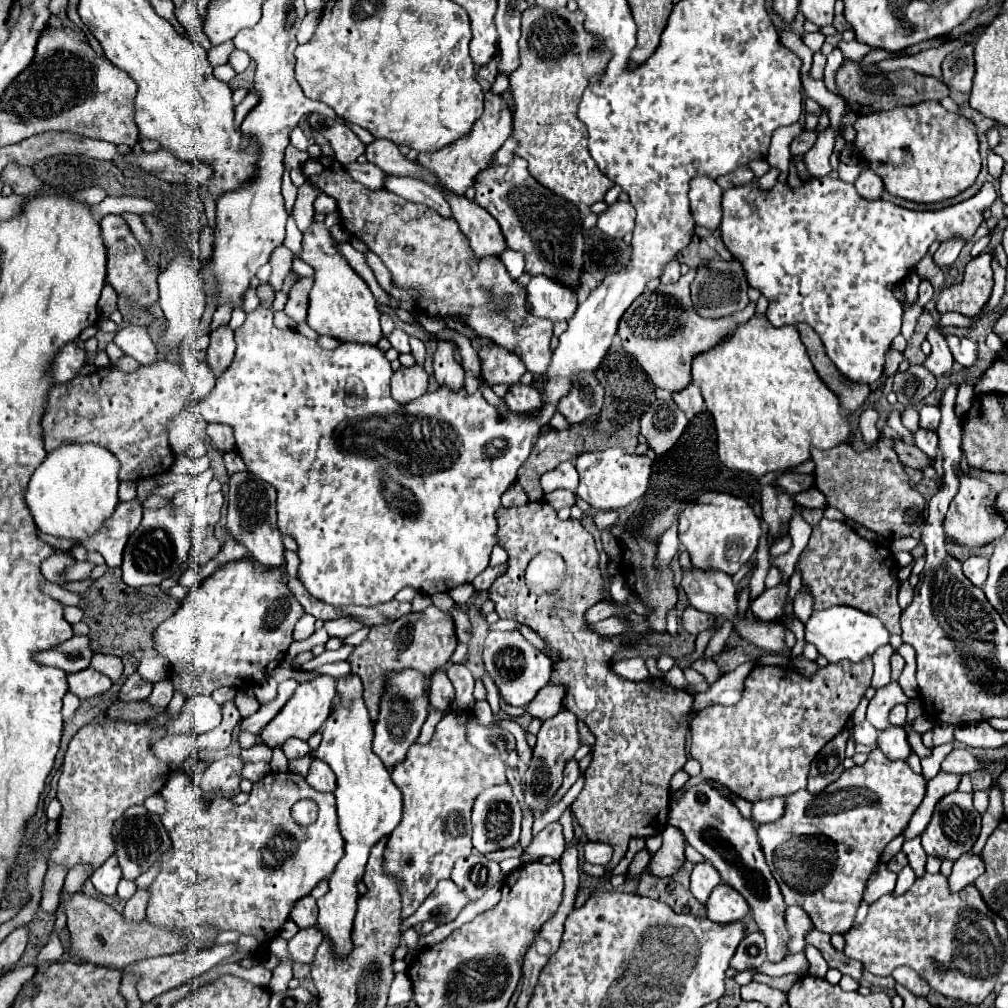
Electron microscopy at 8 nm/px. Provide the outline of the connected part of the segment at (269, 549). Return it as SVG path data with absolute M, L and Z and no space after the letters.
M234 472L230 476L230 492L228 492L228 532L234 536L238 544L248 548L250 556L264 566L282 566L284 564L284 544L282 534L276 526L276 490L254 474Z

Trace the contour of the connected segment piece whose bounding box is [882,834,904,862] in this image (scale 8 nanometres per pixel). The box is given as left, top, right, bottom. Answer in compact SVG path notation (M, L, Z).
M898 834L886 848L884 848L884 854L882 854L882 862L888 862L896 852L900 852L900 848L902 848L902 844L904 844L904 834Z

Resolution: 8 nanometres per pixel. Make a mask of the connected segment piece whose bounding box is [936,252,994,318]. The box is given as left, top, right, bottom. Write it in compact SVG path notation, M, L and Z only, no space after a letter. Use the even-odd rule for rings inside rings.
M982 252L980 256L972 258L966 264L964 270L964 280L956 286L944 288L938 296L938 310L940 312L960 312L964 316L972 316L976 318L992 292L994 280L992 280L992 254L990 252Z

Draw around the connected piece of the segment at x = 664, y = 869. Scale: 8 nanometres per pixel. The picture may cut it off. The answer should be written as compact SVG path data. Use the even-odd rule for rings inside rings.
M676 826L664 828L664 846L652 856L650 872L664 878L674 874L684 864L684 838Z

